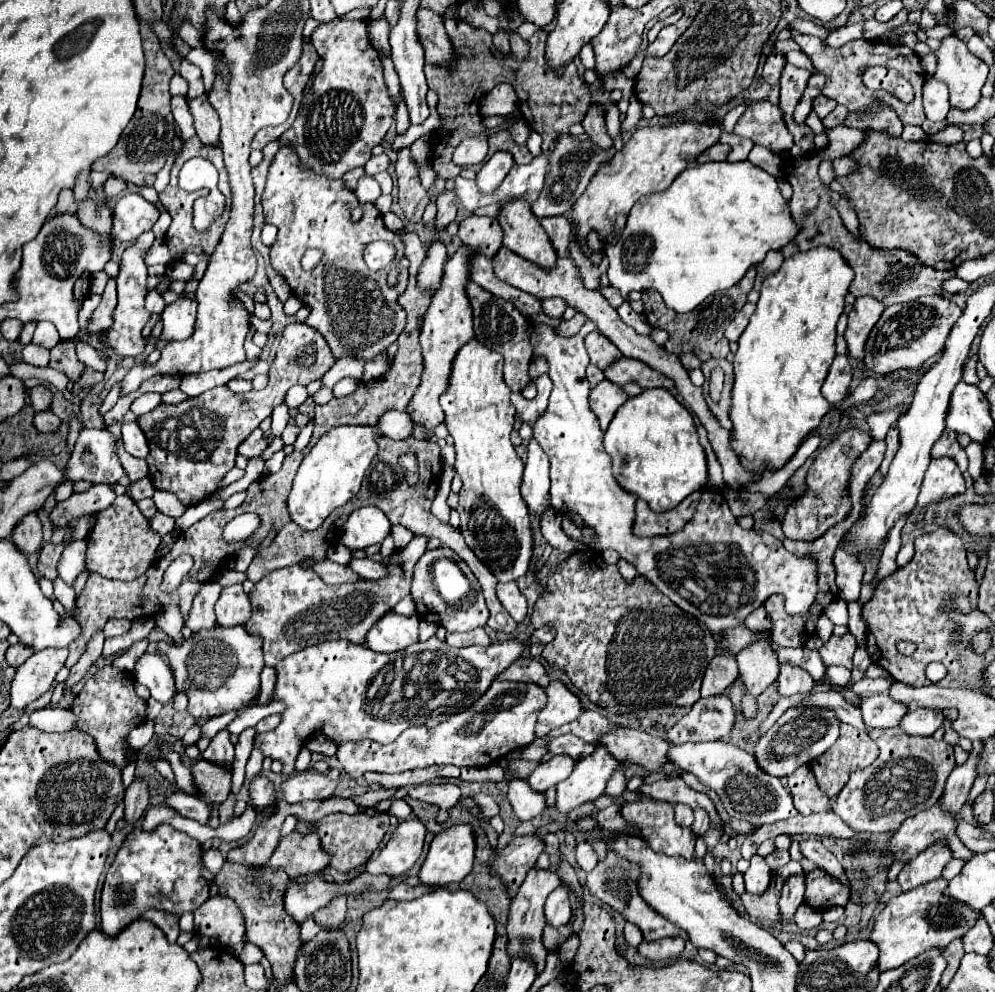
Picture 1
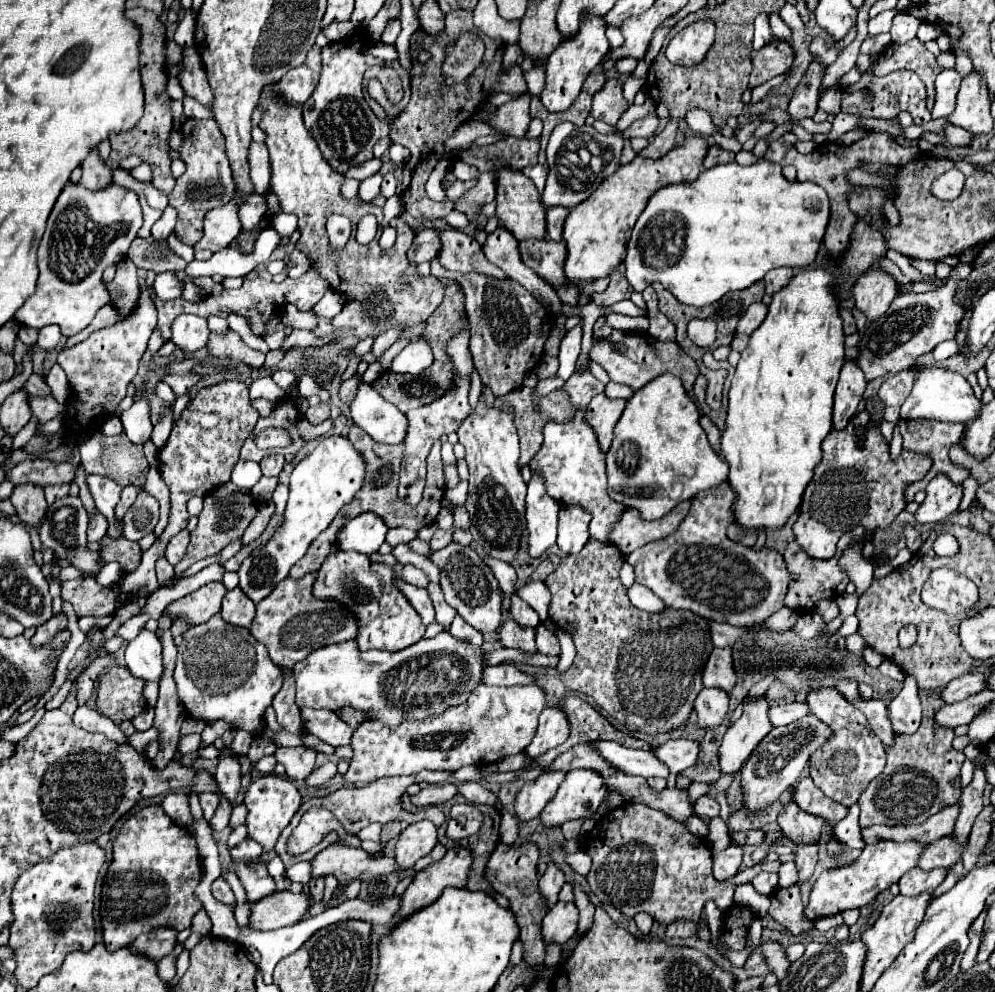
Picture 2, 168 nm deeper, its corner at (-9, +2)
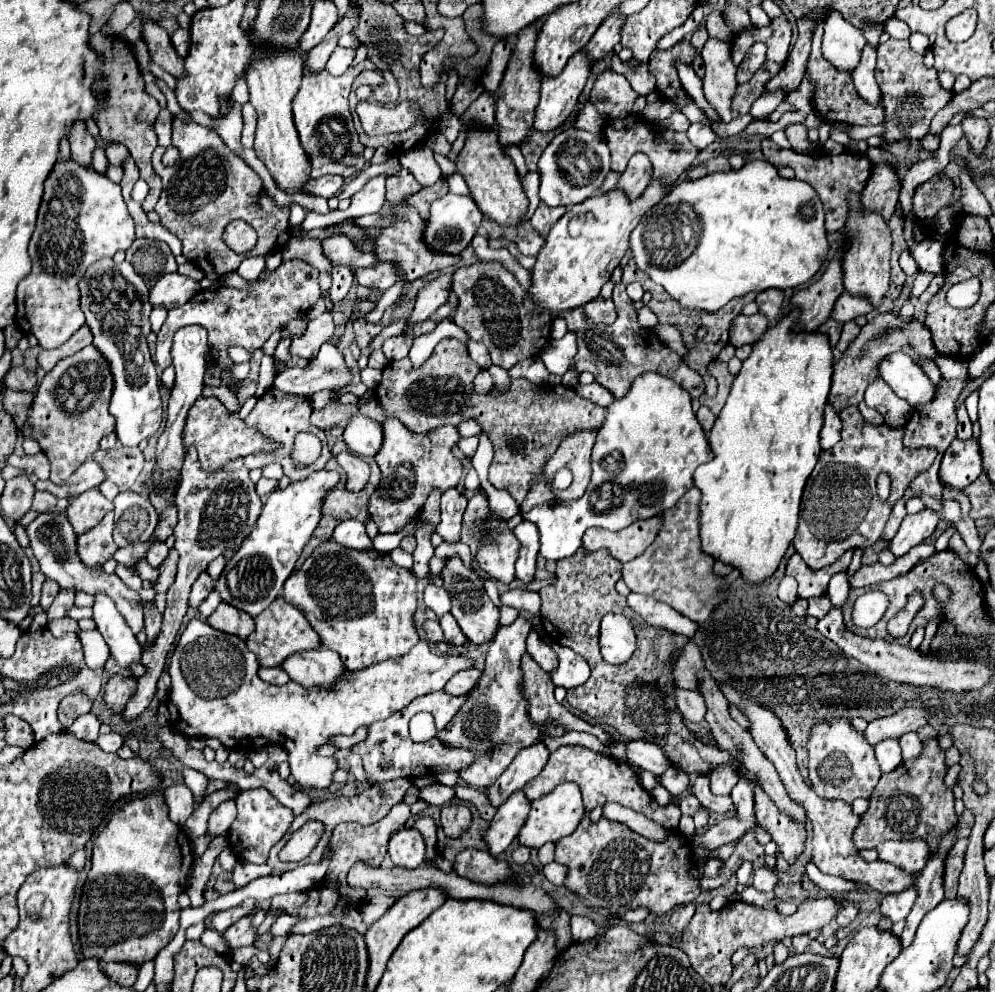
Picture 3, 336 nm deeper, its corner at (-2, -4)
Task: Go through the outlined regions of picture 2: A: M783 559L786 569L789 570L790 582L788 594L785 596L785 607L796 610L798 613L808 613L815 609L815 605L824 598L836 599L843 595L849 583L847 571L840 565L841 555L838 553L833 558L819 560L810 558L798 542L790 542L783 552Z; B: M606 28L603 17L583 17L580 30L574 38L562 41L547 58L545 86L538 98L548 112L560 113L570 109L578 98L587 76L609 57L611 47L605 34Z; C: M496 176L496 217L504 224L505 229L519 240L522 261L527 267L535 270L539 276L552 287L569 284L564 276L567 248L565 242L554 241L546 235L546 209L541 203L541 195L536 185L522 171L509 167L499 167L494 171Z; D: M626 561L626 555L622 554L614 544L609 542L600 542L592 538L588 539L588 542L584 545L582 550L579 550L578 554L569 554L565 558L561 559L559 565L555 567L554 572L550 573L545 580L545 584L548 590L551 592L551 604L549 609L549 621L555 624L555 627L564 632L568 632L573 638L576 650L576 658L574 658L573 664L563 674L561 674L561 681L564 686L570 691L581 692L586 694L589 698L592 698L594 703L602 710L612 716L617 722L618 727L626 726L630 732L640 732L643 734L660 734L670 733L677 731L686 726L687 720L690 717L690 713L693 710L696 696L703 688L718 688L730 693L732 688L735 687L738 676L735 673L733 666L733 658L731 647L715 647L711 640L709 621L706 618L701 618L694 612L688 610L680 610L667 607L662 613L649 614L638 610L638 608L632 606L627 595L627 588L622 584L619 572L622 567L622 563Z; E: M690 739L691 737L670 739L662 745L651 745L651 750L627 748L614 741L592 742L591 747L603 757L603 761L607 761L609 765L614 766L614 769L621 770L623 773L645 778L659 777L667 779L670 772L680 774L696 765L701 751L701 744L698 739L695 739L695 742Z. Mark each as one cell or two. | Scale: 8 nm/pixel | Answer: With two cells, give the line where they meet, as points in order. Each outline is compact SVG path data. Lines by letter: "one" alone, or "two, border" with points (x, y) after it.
A: one
B: one
C: two, border (546, 237), (528, 238), (519, 241)
D: two, border (715, 647), (709, 653), (701, 670), (701, 682), (705, 687)
E: two, border (650, 751), (660, 761), (670, 771)

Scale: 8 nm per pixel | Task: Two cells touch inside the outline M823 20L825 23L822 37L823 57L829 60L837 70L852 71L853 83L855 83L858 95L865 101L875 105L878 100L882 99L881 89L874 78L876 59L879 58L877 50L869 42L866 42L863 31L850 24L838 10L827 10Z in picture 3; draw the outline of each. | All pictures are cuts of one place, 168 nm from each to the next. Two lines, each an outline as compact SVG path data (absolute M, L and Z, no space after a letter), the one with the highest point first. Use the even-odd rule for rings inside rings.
M827 10L824 17L824 32L822 51L823 57L831 62L831 65L840 71L855 71L856 65L860 60L860 53L866 43L866 39L863 37L863 31L853 24L850 24L845 17L843 17L838 10Z
M866 42L860 53L859 63L856 65L855 71L852 71L853 83L855 83L858 95L874 105L882 99L881 89L874 78L876 59L878 58L877 50L869 42Z

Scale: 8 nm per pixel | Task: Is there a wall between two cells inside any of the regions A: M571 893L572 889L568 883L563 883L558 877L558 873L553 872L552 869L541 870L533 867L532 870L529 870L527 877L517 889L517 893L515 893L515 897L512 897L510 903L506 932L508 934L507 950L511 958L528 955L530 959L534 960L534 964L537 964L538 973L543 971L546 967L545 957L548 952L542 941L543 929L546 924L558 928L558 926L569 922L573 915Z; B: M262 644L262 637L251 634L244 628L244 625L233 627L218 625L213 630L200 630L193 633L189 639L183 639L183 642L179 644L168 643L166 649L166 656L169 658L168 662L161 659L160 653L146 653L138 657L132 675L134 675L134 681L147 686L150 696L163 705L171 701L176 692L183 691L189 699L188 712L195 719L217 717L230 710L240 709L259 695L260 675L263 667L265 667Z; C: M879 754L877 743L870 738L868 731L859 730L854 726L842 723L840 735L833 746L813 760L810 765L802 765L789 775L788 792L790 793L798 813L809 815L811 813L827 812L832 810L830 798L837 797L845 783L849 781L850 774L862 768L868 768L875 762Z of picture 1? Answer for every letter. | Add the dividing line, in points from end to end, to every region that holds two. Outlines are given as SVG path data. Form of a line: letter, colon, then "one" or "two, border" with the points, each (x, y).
A: two, border (561, 880), (547, 896), (543, 904), (543, 914), (546, 923)
B: two, border (167, 662), (173, 677), (177, 691)
C: two, border (810, 765), (809, 767), (814, 775), (816, 784), (829, 799)

